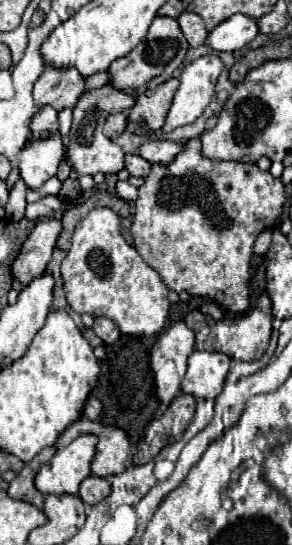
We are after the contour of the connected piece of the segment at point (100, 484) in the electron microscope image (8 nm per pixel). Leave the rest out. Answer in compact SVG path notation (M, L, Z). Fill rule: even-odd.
M88 476L80 484L80 492L78 492L82 502L90 504L90 506L102 502L108 494L110 494L110 482L106 478L100 478L100 476Z

